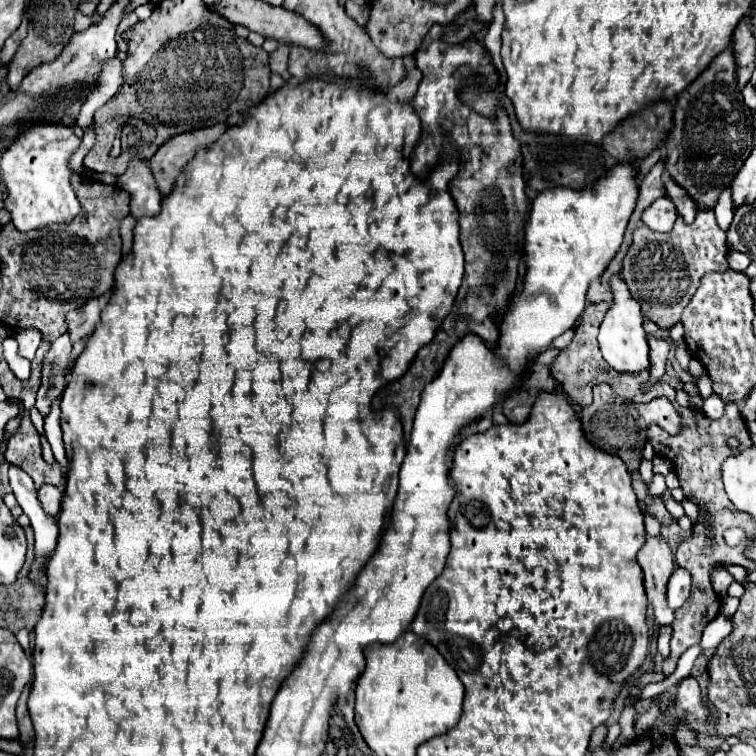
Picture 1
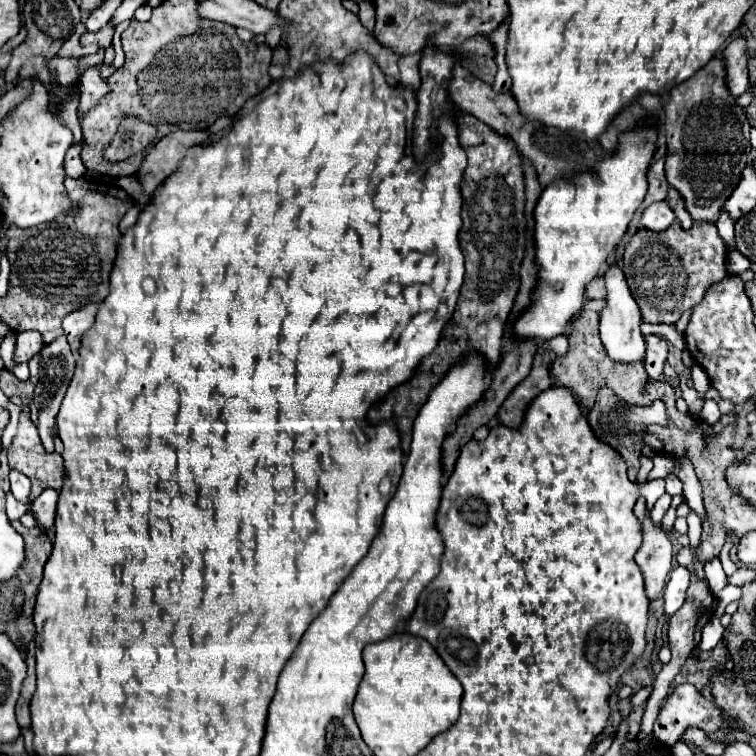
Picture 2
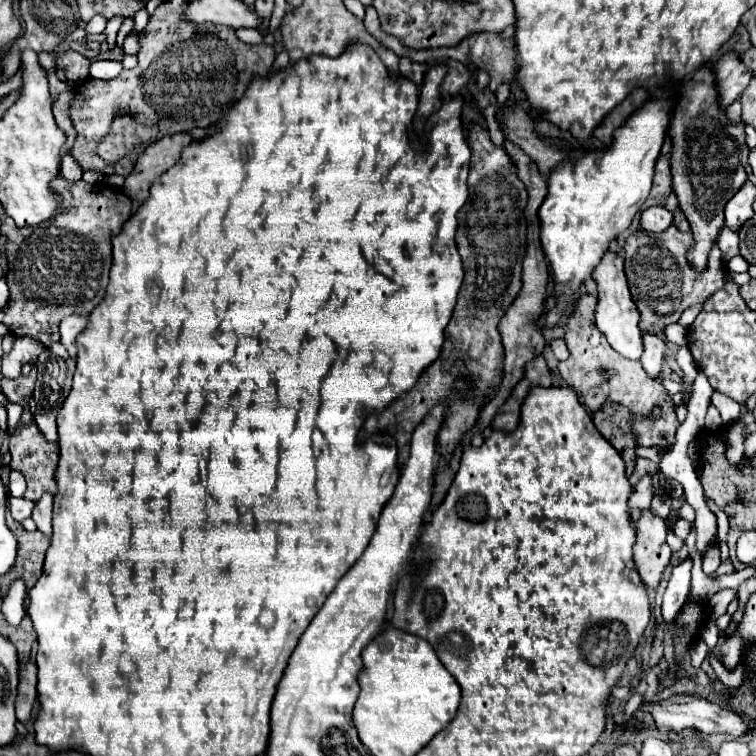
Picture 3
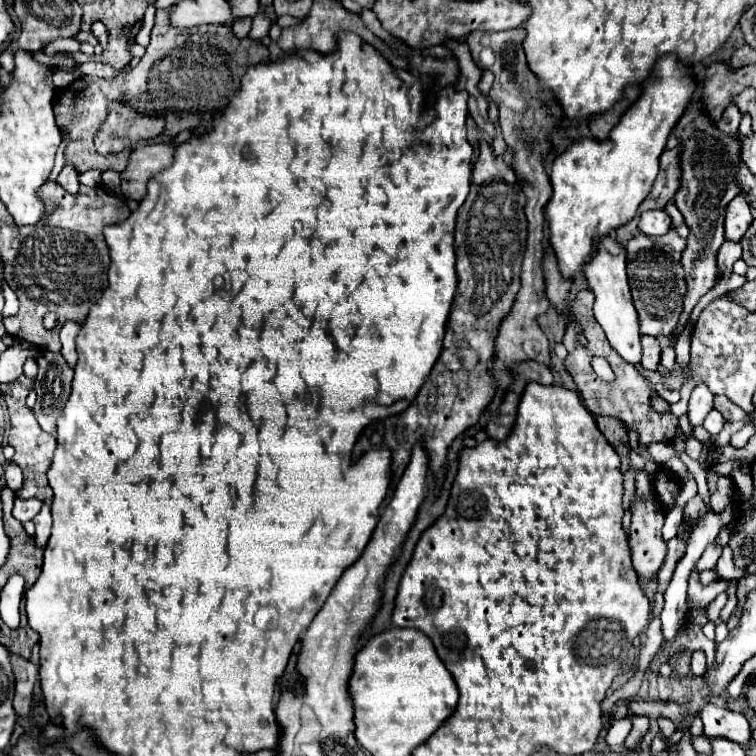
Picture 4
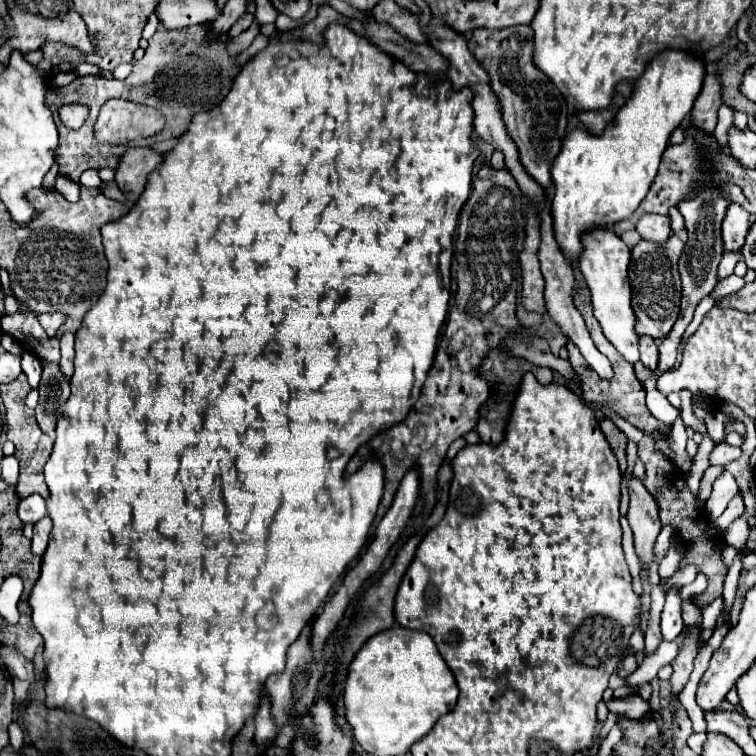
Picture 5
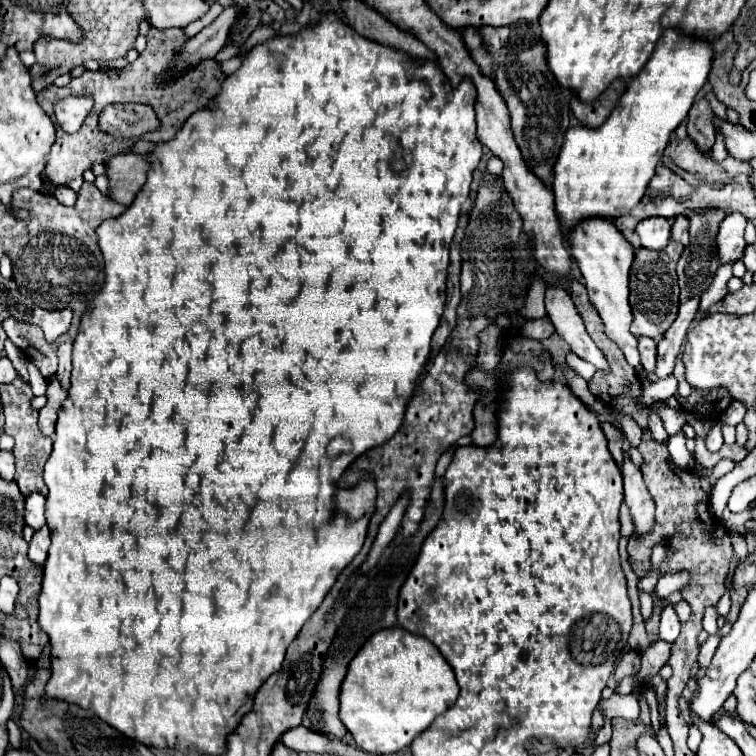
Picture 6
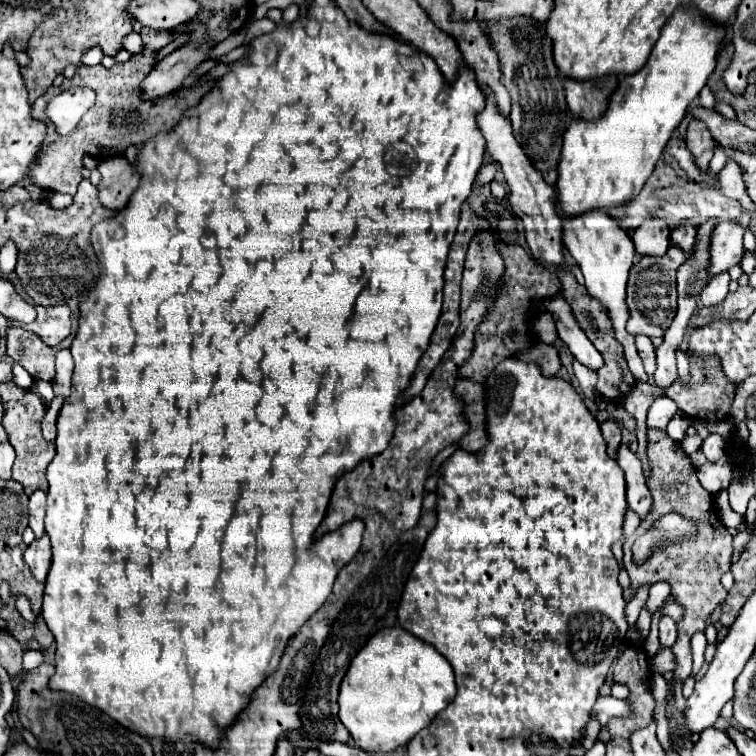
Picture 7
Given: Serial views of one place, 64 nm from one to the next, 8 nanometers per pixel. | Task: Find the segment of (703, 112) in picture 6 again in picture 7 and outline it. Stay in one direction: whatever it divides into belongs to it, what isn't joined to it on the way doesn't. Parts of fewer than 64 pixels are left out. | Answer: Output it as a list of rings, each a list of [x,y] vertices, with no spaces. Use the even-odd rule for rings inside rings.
[[[698,118],[690,120],[688,130],[686,130],[686,144],[688,144],[688,150],[692,152],[696,164],[702,170],[706,170],[708,162],[712,158],[716,140],[712,140],[712,134],[708,132],[708,126],[702,120],[698,120]]]

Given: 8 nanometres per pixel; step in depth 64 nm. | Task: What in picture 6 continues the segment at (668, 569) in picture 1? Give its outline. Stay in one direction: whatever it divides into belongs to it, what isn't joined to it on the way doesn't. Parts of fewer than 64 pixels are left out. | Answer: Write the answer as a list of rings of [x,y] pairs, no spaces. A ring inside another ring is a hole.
[[[626,454],[624,460],[624,498],[626,504],[630,506],[630,516],[634,524],[634,534],[636,536],[646,536],[654,530],[656,520],[654,520],[654,498],[646,490],[642,482],[642,472],[630,462],[630,456]]]

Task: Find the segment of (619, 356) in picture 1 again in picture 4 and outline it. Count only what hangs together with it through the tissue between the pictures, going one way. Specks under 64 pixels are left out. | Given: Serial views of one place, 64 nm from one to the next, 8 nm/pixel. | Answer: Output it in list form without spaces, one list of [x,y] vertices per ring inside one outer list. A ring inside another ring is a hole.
[[[606,238],[600,242],[600,250],[596,258],[586,266],[584,270],[586,280],[596,296],[594,302],[594,318],[602,326],[608,342],[612,348],[628,362],[638,364],[642,358],[642,346],[640,346],[640,332],[638,332],[638,312],[632,304],[628,276],[626,276],[626,254],[624,248],[616,244],[616,240]]]

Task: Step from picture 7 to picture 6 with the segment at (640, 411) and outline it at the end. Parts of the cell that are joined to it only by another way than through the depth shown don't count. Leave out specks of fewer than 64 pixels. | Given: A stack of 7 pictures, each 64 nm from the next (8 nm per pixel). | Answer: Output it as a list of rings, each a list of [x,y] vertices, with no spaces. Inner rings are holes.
[[[670,374],[664,380],[654,380],[654,382],[642,382],[642,402],[646,406],[650,406],[650,402],[654,400],[666,400],[670,396],[674,396],[678,390],[678,380],[674,374]]]

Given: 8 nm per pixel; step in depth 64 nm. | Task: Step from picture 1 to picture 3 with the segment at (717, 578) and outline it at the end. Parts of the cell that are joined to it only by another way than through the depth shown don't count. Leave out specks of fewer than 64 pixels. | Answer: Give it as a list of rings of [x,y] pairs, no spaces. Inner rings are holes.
[[[712,548],[704,558],[702,558],[702,568],[710,578],[718,578],[718,566],[720,566],[720,550]]]

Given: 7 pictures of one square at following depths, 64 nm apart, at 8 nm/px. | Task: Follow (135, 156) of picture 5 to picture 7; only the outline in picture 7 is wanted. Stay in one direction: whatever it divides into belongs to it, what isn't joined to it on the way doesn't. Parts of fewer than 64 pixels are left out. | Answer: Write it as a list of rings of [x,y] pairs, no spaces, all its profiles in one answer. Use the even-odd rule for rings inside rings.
[[[120,154],[100,160],[98,172],[102,174],[102,182],[98,188],[102,206],[122,210],[140,184],[140,174],[136,172],[136,166]]]

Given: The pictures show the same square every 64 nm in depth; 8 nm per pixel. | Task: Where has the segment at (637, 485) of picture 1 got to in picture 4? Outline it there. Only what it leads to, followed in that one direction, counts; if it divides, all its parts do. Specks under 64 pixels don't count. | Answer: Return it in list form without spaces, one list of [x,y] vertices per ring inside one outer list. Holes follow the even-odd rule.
[[[596,416],[596,424],[600,428],[600,432],[606,436],[606,440],[614,446],[614,450],[620,454],[622,458],[622,472],[626,472],[630,468],[630,442],[628,442],[628,430],[624,428],[620,418],[614,416]]]

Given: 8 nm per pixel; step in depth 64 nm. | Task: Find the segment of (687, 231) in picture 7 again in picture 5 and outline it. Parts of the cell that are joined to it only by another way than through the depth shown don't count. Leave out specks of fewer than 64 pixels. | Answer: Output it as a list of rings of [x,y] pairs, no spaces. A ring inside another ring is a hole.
[[[670,208],[668,216],[670,216],[670,220],[672,220],[672,232],[674,232],[674,234],[676,234],[680,240],[684,240],[684,242],[686,242],[686,228],[684,228],[684,218],[682,218],[682,214],[678,212],[678,208]]]

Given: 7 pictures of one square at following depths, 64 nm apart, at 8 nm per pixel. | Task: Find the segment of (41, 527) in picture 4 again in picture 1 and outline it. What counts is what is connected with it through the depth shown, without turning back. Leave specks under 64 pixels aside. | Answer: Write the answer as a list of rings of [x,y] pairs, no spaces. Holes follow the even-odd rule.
[[[44,484],[38,494],[40,494],[40,502],[42,502],[44,510],[48,510],[48,514],[58,514],[60,500],[62,500],[62,490],[58,486]]]

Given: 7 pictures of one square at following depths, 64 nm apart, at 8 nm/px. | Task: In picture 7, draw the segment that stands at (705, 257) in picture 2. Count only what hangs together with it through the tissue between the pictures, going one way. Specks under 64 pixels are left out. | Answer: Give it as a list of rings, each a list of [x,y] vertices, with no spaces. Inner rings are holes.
[[[670,244],[664,256],[644,256],[644,258],[640,256],[638,262],[632,266],[628,278],[628,296],[626,296],[630,310],[630,320],[626,330],[632,336],[644,334],[648,338],[662,338],[664,332],[668,330],[670,322],[676,316],[676,270],[680,262],[684,262],[682,248]],[[642,308],[644,314],[648,316],[642,316]]]

